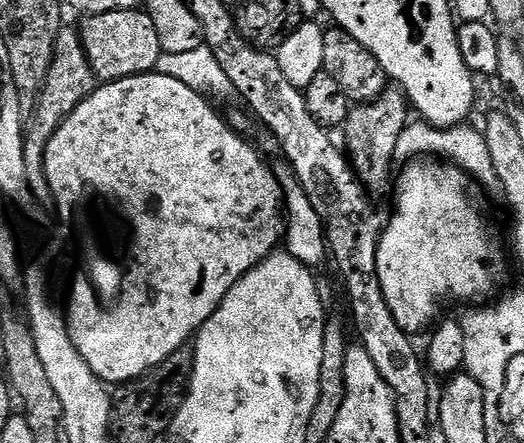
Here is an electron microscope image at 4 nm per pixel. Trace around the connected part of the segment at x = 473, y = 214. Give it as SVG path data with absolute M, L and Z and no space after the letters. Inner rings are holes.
M440 159L420 160L424 161L416 161L413 165L406 166L404 174L402 174L401 177L399 174L398 189L400 185L400 194L396 197L396 214L394 214L392 218L390 216L387 218L386 224L381 232L380 246L378 247L378 267L376 268L376 274L382 283L382 295L386 295L386 303L390 303L390 311L394 315L398 327L402 327L409 335L416 335L419 329L426 328L425 330L427 330L429 326L437 320L436 312L440 309L440 301L446 300L447 297L453 297L456 301L476 301L472 303L484 303L489 300L487 297L490 296L495 289L500 288L508 279L507 263L499 261L499 259L496 258L500 253L500 245L492 238L492 225L488 222L488 217L484 214L484 209L480 206L479 199L472 194L472 187L474 188L472 177L463 171L459 165L453 163L445 163Z

